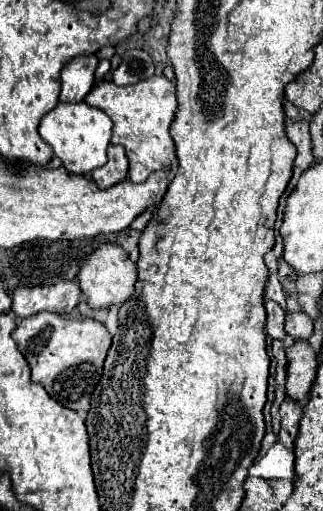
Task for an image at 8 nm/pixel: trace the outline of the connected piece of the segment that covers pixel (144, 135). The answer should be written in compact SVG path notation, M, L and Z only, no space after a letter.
M154 75L136 85L112 85L102 79L94 85L94 89L84 99L90 107L104 111L112 121L112 143L122 145L130 159L128 179L134 183L144 183L150 173L172 165L176 159L174 141L170 135L170 125L174 121L174 113L178 109L176 101L176 83L168 81L164 75Z

